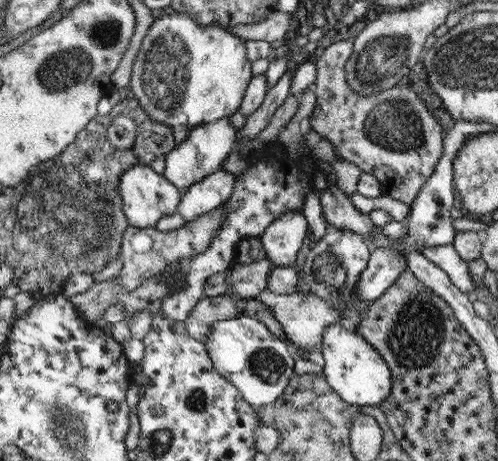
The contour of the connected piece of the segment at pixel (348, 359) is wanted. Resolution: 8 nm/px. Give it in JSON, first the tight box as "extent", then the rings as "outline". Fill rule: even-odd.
{"extent":[322,321,392,408],"outline":[[[336,321],[325,327],[322,351],[324,357],[323,374],[328,385],[341,400],[361,408],[363,406],[379,406],[388,399],[392,391],[392,372],[390,372],[382,354],[370,342],[364,341],[361,336],[348,332]]]}

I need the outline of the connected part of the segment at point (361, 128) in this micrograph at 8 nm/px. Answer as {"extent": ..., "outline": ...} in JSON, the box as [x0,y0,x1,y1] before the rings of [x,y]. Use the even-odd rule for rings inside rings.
{"extent":[310,38,444,205],"outline":[[[349,38],[331,44],[321,55],[313,58],[316,63],[317,103],[310,116],[310,126],[334,145],[336,158],[352,162],[362,172],[376,176],[382,194],[410,205],[416,195],[420,194],[426,179],[436,170],[440,155],[444,153],[442,124],[423,106],[422,100],[407,81],[374,95],[360,95],[352,91],[347,82],[347,60],[351,58],[352,50],[353,41]]]}

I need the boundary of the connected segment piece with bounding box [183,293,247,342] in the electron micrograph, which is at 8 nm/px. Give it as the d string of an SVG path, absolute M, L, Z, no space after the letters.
M232 294L202 296L183 324L196 341L205 342L207 336L210 335L212 324L242 315L246 304L246 300L242 300L240 296L232 296Z

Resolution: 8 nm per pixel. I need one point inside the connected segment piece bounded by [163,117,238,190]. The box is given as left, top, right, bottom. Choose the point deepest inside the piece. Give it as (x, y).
(205, 148)

